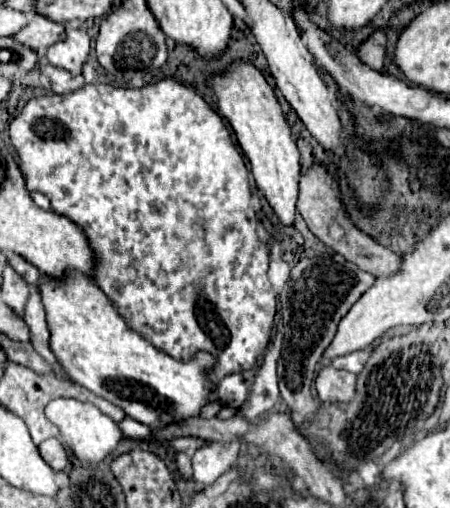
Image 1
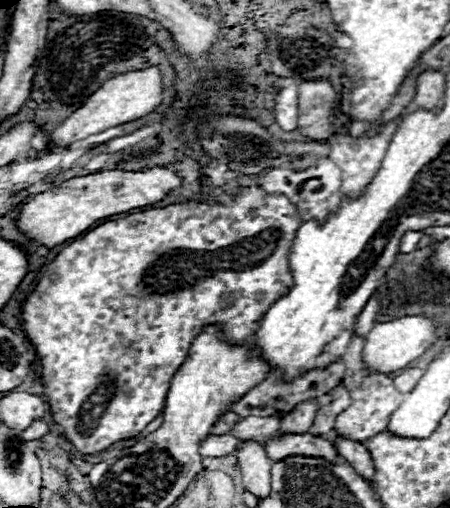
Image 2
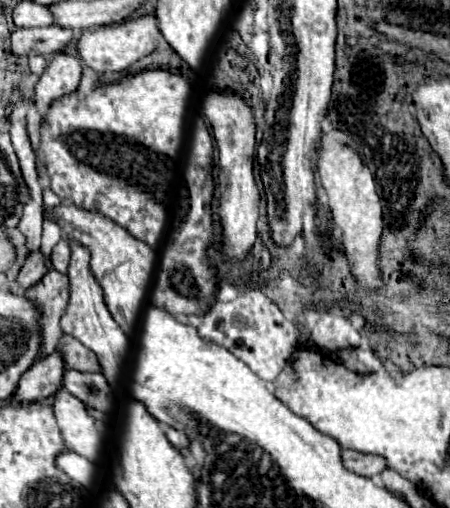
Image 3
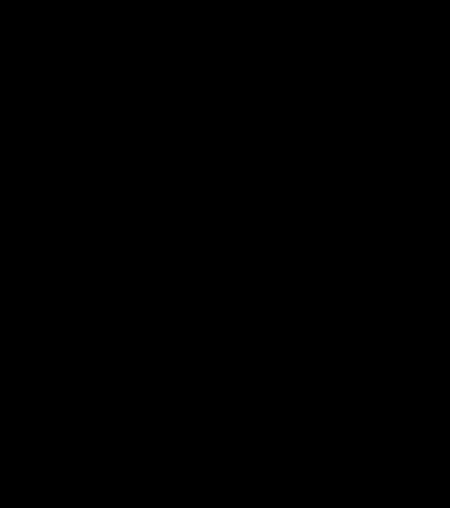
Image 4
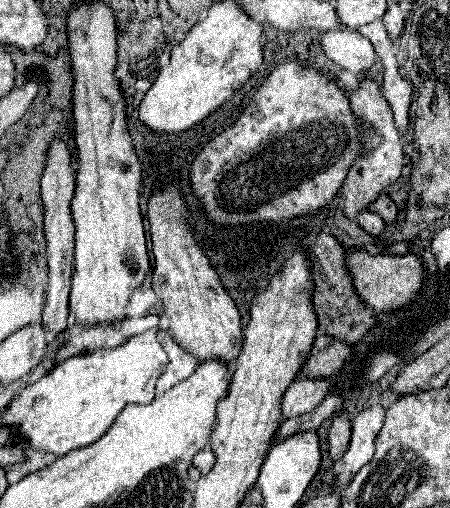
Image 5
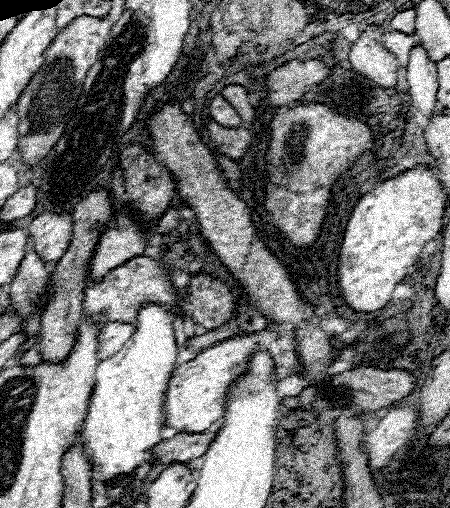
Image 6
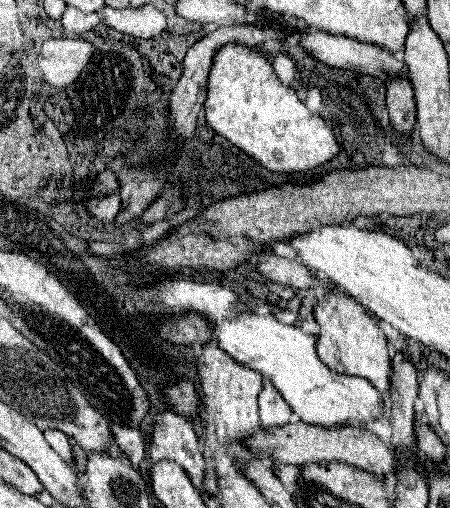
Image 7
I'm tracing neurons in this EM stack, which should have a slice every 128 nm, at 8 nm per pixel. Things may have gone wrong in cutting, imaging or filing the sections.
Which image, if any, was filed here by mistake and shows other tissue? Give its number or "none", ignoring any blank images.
none

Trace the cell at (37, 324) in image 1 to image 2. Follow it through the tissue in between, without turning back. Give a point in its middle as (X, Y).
(247, 428)

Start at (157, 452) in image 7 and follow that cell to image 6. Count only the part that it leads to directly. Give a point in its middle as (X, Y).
(49, 234)

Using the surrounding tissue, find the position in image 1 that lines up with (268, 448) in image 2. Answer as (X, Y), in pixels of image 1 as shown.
(6, 311)

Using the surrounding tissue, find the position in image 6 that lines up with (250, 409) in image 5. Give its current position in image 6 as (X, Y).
(69, 273)

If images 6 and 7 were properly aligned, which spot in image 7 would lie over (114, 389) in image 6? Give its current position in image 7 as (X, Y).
(323, 399)

